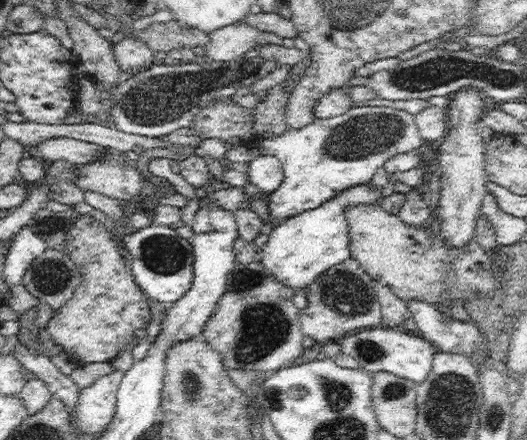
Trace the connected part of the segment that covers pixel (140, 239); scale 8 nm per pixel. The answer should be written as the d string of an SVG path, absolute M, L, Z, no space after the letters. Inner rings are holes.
M152 222L149 226L124 236L123 242L134 258L134 280L149 299L169 306L179 301L190 290L194 278L194 254L190 240L181 237L170 226Z

